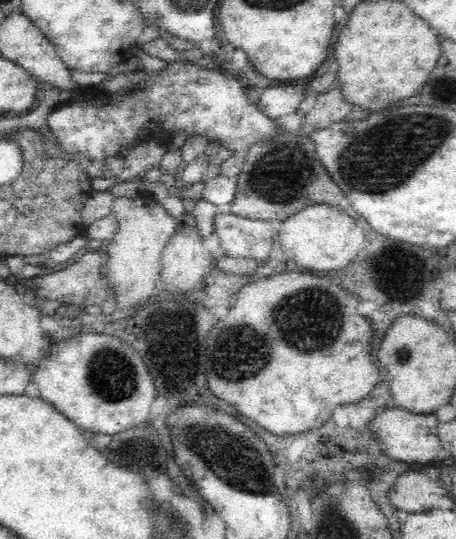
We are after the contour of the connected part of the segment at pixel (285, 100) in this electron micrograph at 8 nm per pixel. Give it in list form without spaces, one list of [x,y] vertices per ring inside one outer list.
[[[282,85],[263,89],[256,105],[269,118],[276,119],[296,112],[299,103],[307,96],[306,85]]]

